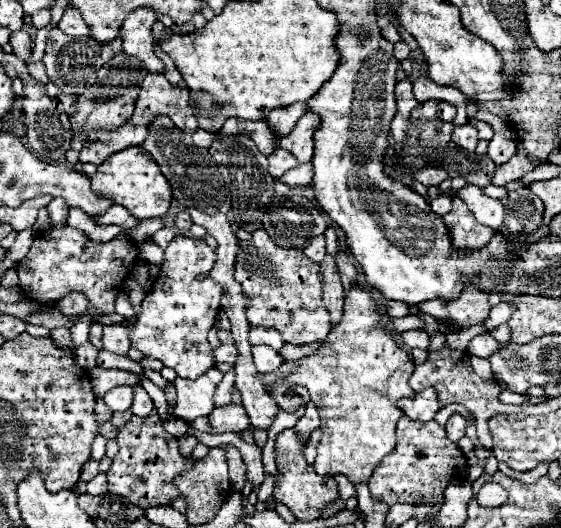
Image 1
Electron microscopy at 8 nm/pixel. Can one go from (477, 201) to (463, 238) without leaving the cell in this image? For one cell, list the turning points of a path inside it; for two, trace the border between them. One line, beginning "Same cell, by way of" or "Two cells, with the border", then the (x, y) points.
Two cells, with the border (458, 195), (468, 205), (468, 208), (480, 224), (489, 226), (495, 231)

